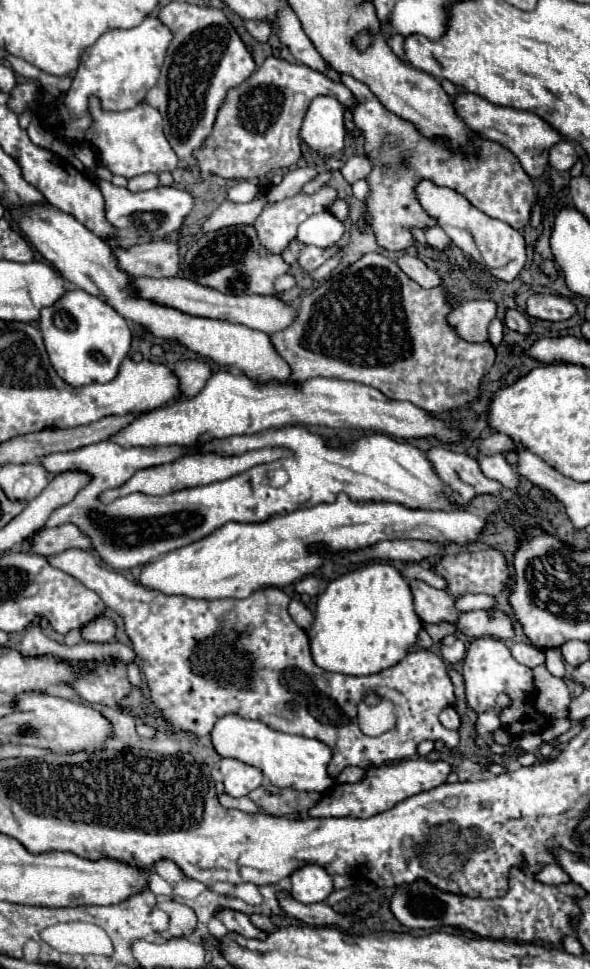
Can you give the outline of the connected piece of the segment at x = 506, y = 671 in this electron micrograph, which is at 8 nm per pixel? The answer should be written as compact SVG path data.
M481 637L473 639L473 643L467 649L467 655L463 659L463 677L465 677L465 693L467 703L475 713L485 713L495 709L495 699L501 693L507 693L511 699L511 705L503 707L499 713L501 727L509 731L513 737L521 737L525 733L543 733L549 725L549 719L541 715L533 705L533 673L529 667L517 663L511 655L511 651L503 645L503 641L493 637Z

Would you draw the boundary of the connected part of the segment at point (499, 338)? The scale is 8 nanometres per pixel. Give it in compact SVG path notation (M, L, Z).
M494 318L488 327L488 335L491 343L497 347L503 341L504 324L498 318Z

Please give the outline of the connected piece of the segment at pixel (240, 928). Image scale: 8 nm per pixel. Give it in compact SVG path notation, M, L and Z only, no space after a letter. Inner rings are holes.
M217 909L215 917L217 917L219 921L223 921L229 931L235 931L235 933L239 933L239 935L243 935L243 937L261 937L261 939L267 937L267 935L265 935L261 929L257 929L257 927L249 921L249 917L247 917L245 913L241 913L241 911Z

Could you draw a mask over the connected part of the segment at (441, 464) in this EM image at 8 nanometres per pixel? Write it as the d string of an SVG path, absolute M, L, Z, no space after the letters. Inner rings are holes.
M431 447L427 451L427 459L435 465L439 477L451 487L461 503L471 501L479 493L501 493L501 483L485 477L477 461L465 453L455 453L445 447Z

